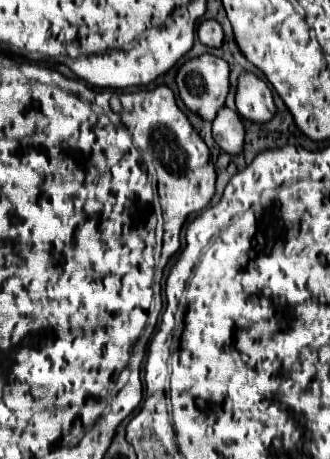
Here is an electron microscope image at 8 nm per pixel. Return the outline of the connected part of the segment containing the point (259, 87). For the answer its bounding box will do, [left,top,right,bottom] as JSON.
[236,72,276,122]

